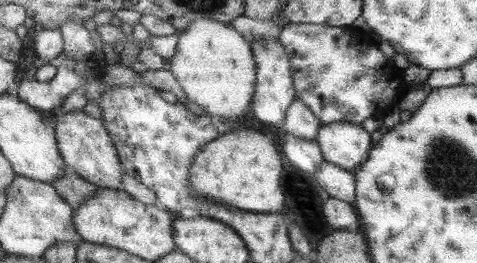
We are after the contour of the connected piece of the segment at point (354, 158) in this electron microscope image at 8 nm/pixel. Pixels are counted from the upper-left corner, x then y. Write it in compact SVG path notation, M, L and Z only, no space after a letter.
M332 122L322 124L317 141L322 147L324 158L354 173L368 162L374 142L370 132L361 124Z

